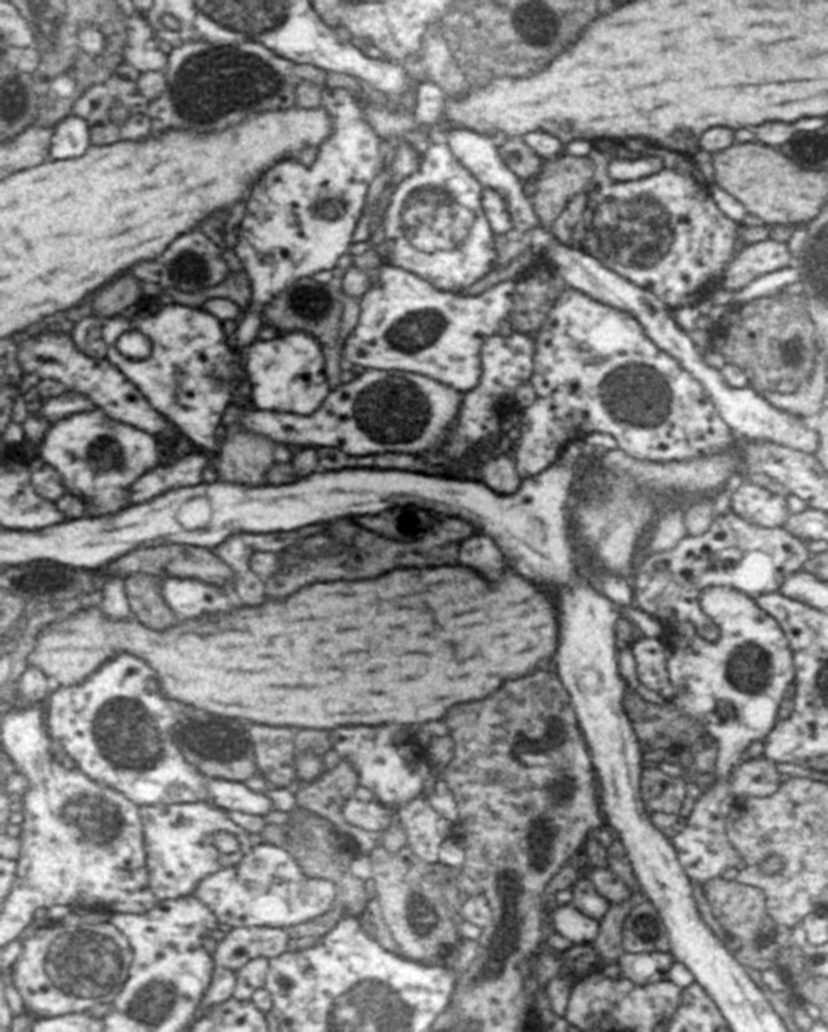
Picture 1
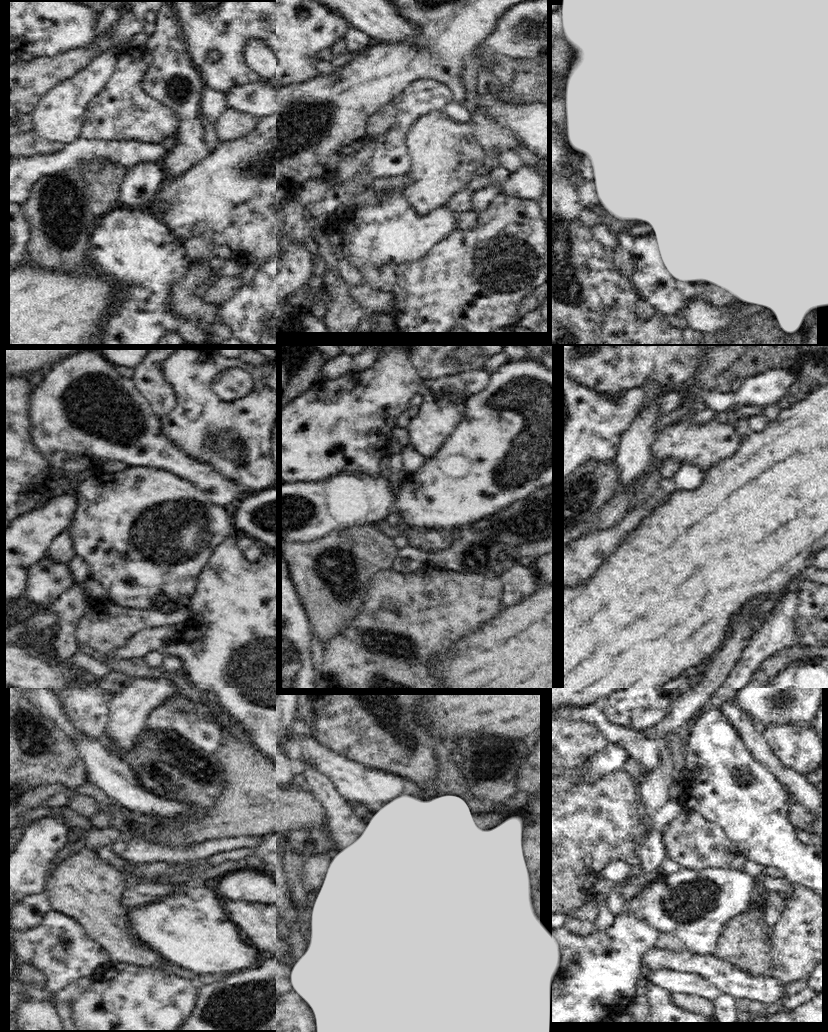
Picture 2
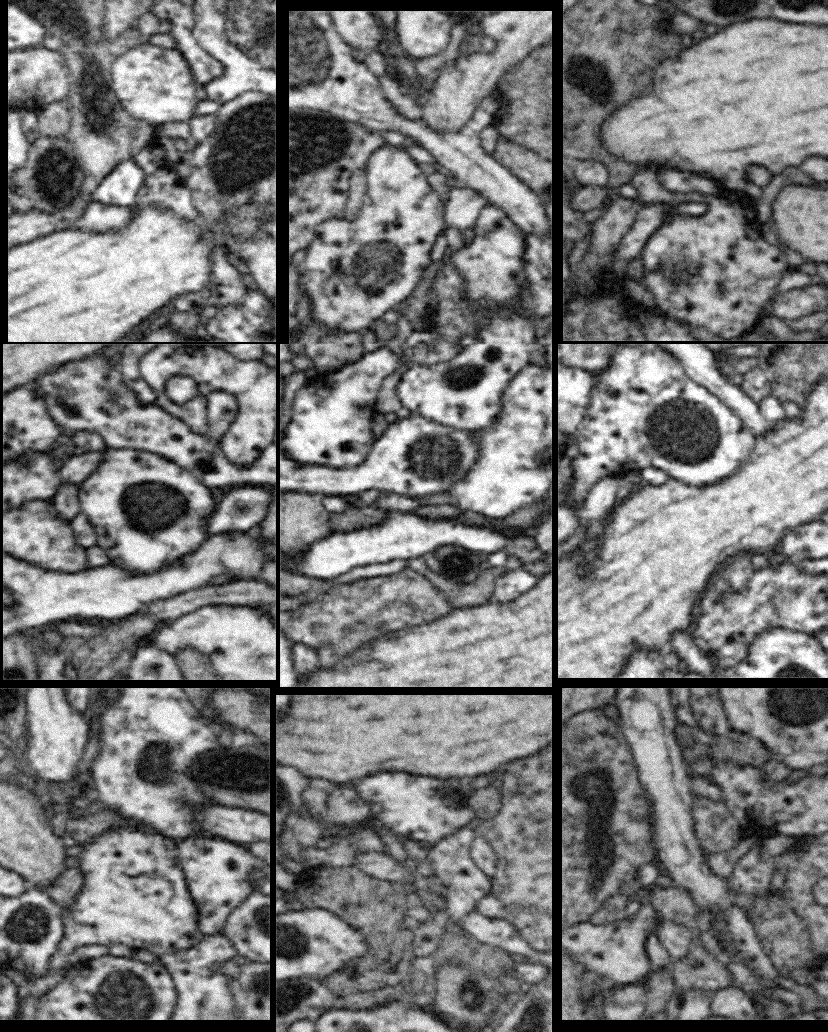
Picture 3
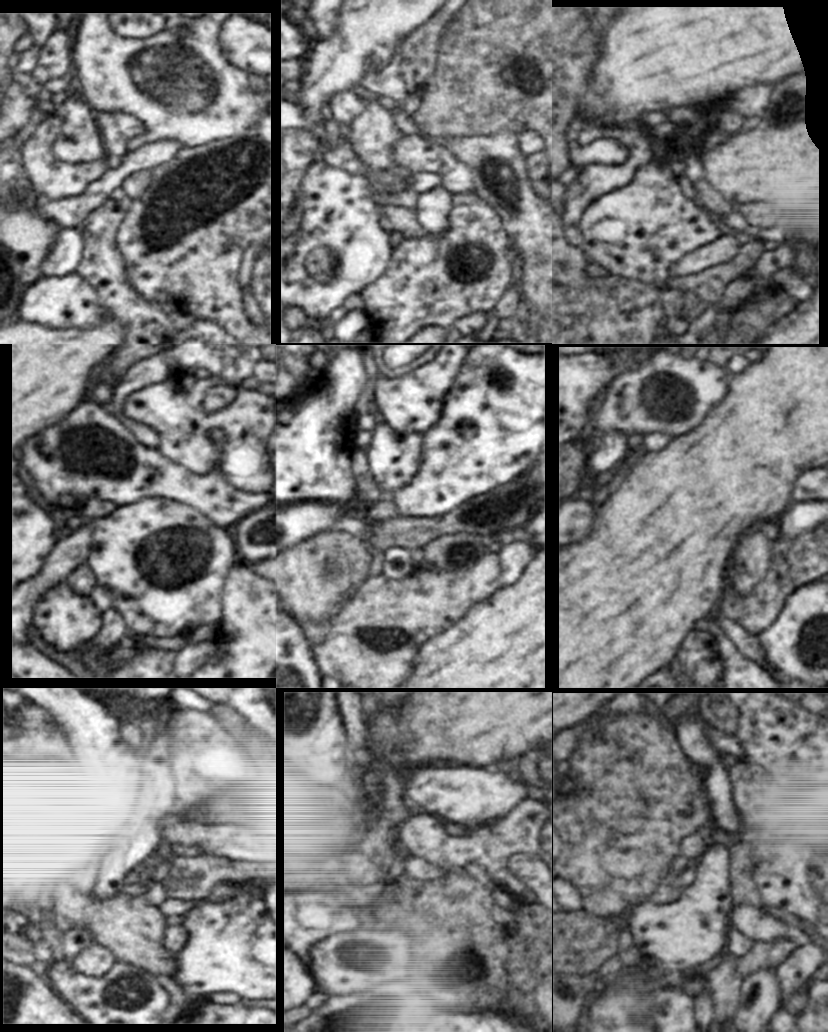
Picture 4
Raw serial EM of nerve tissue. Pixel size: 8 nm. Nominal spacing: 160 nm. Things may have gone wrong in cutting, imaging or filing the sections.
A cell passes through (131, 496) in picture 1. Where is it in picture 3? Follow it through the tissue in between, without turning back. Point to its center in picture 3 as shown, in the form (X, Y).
(240, 511)

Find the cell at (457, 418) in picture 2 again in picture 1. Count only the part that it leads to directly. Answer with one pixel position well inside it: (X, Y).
(405, 324)

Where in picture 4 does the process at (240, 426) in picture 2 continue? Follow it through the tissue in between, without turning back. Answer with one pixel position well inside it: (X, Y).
(175, 407)

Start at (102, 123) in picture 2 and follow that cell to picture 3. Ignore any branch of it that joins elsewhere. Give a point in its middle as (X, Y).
(155, 84)

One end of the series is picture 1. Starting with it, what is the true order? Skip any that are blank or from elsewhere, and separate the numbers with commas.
1, 3, 4, 2

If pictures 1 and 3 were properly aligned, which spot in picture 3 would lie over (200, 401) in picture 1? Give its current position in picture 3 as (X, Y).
(240, 442)

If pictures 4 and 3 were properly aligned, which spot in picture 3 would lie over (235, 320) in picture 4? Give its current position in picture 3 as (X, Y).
(294, 290)

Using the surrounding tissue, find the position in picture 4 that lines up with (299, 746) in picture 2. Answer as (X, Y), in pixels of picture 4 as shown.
(361, 759)

